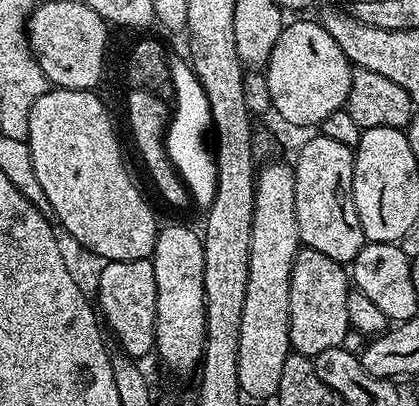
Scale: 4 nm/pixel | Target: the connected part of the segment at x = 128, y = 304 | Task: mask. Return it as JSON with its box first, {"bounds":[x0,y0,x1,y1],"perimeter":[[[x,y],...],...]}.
{"bounds":[94,258,158,359],"perimeter":[[[149,258],[107,262],[101,268],[94,301],[103,324],[107,328],[109,325],[116,336],[115,344],[120,345],[129,356],[143,359],[147,353],[151,354],[155,350],[158,283],[154,283],[154,267]]]}

